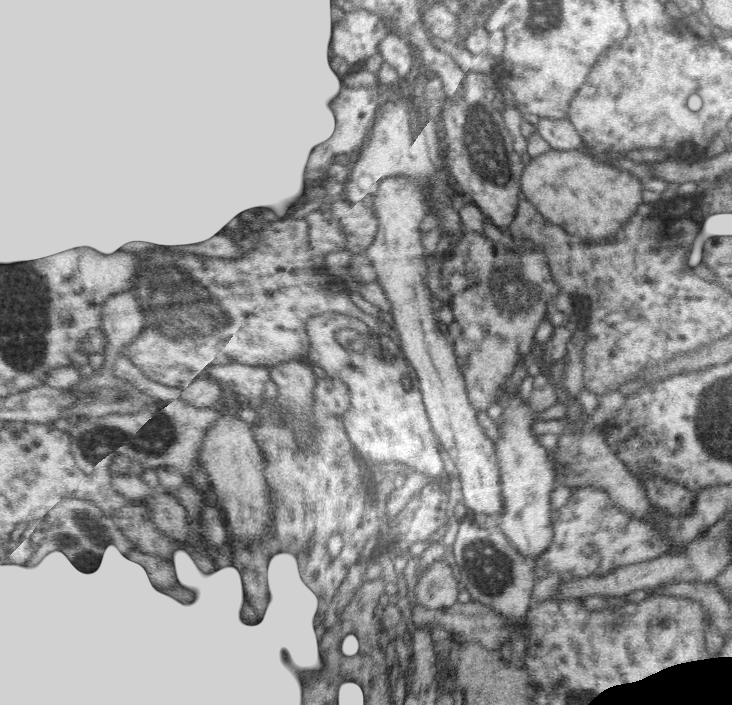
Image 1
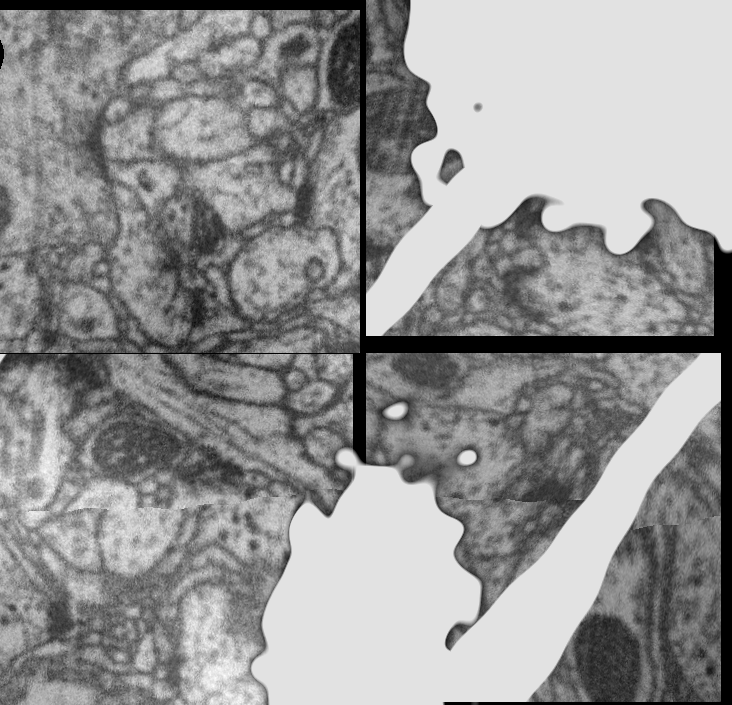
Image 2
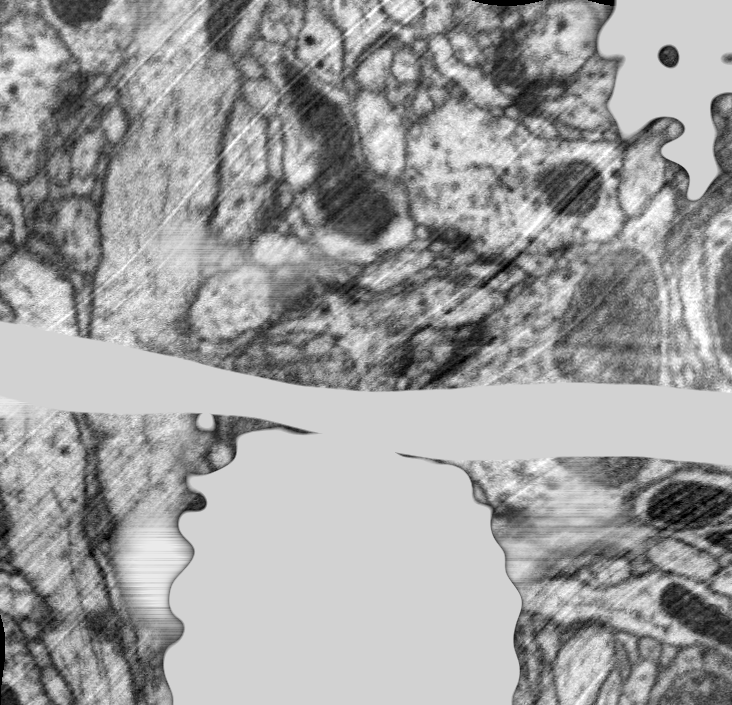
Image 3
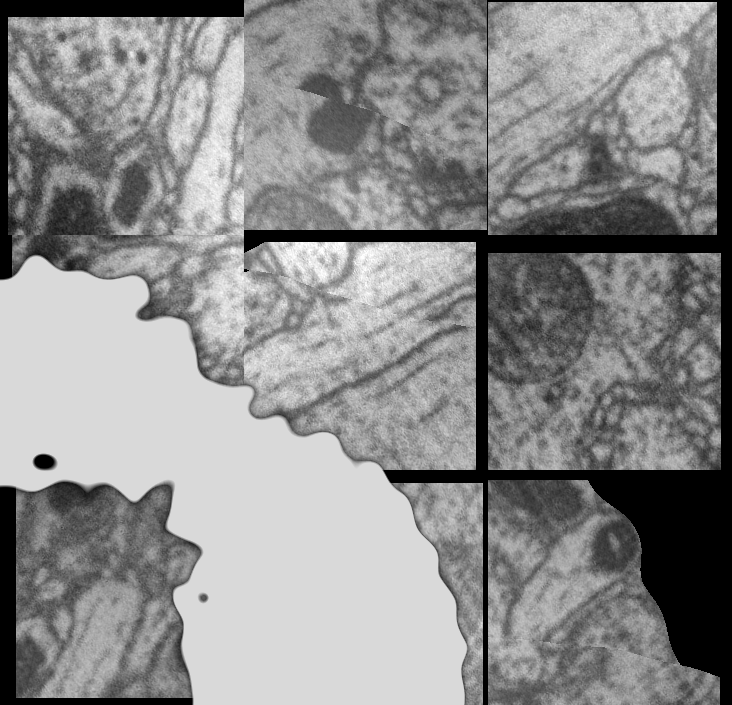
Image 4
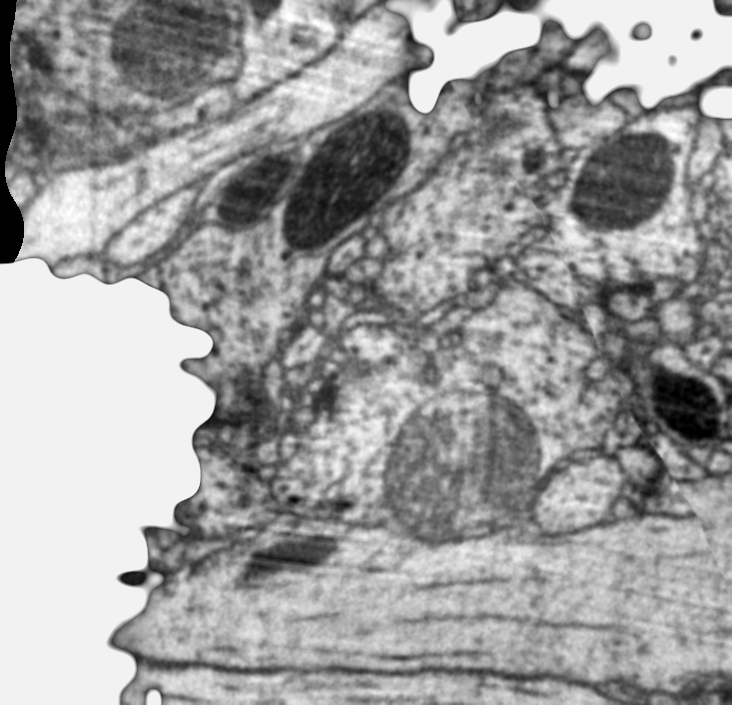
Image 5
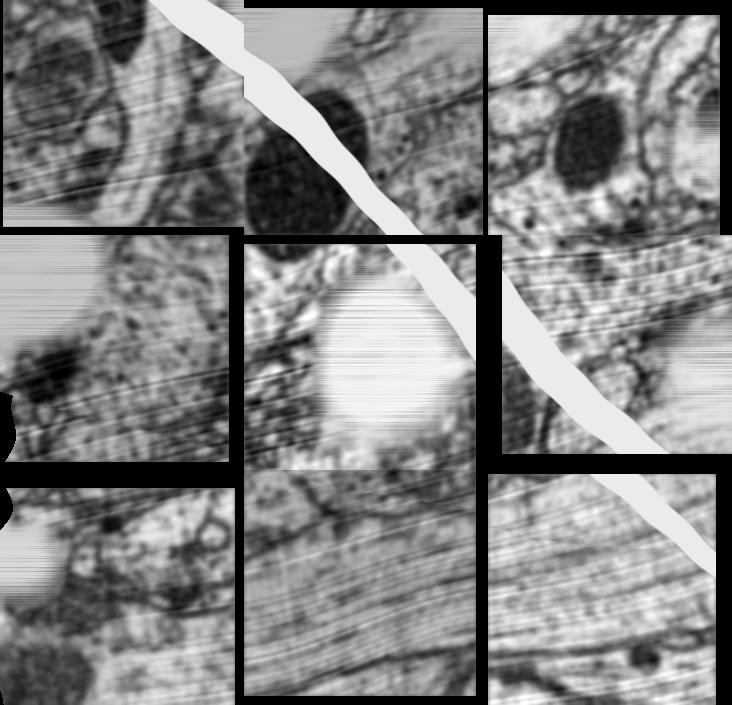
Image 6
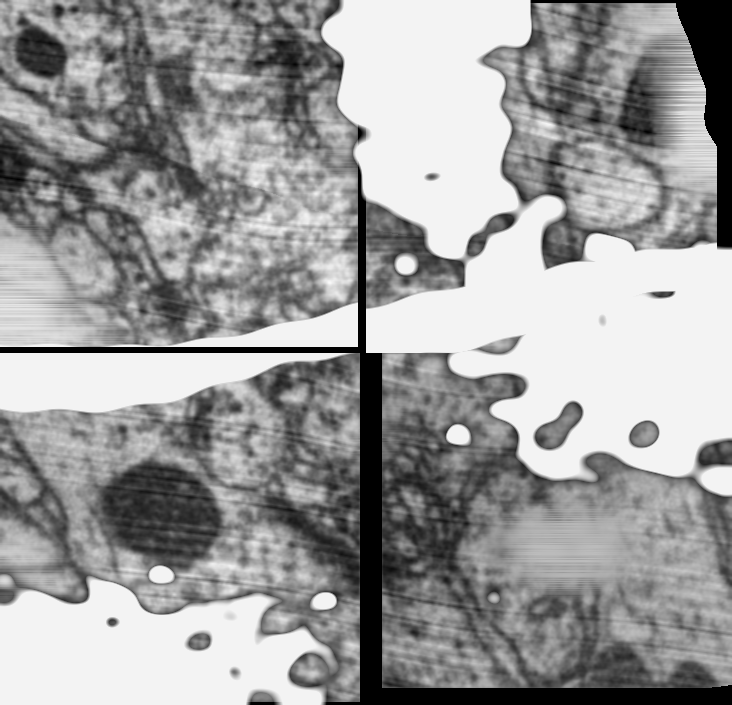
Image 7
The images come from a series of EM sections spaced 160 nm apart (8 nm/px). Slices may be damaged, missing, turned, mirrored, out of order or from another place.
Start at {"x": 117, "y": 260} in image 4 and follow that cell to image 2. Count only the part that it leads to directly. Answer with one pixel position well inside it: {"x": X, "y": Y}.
{"x": 262, "y": 386}

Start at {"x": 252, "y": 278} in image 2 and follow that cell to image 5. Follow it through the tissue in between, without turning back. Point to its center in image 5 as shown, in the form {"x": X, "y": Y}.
{"x": 306, "y": 347}

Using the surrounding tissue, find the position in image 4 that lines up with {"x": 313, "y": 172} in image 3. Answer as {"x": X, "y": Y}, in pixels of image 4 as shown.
{"x": 603, "y": 207}

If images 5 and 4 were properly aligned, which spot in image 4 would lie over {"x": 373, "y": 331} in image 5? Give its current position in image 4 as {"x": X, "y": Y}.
{"x": 652, "y": 388}

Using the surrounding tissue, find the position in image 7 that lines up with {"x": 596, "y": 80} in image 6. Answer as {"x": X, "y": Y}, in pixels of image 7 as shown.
{"x": 37, "y": 171}

